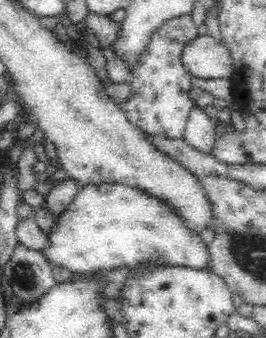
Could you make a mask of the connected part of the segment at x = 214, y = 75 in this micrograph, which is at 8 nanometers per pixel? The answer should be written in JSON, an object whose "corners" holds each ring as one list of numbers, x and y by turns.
{"corners":[[198,35,182,52,182,63,191,76,197,76,204,80,222,80,232,81,236,74,236,67,234,66,234,59,230,54,228,46,221,44,214,38,214,36]]}

